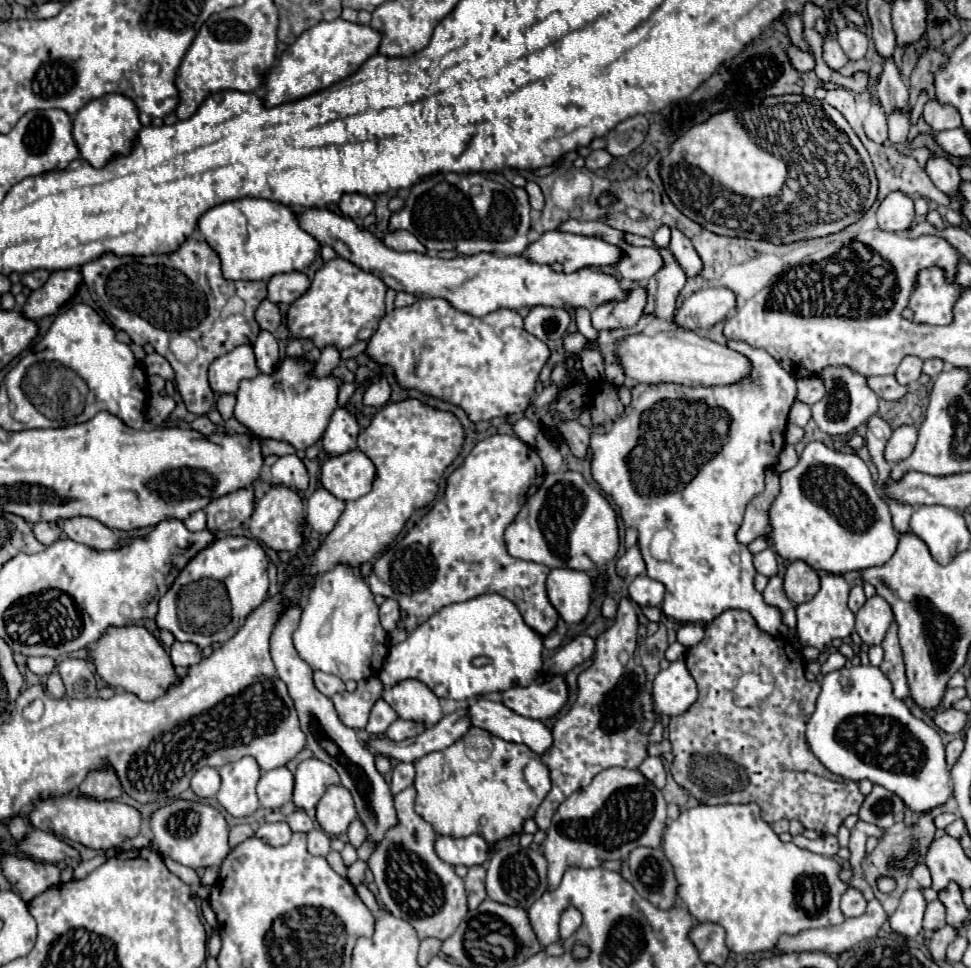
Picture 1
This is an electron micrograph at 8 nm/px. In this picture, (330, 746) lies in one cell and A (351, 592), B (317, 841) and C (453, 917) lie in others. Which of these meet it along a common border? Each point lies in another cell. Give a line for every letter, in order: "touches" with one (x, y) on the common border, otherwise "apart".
A: touches (293, 642)
B: apart
C: touches (397, 820)

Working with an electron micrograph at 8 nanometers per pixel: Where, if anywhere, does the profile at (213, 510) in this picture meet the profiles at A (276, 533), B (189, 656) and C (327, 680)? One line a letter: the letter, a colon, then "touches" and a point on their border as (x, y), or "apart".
A: touches (251, 513)
B: apart
C: apart

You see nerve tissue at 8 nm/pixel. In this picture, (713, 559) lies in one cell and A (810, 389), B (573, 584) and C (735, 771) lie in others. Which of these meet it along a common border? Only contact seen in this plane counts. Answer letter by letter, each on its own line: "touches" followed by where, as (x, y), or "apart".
A: touches (796, 389)
B: apart
C: touches (752, 617)

